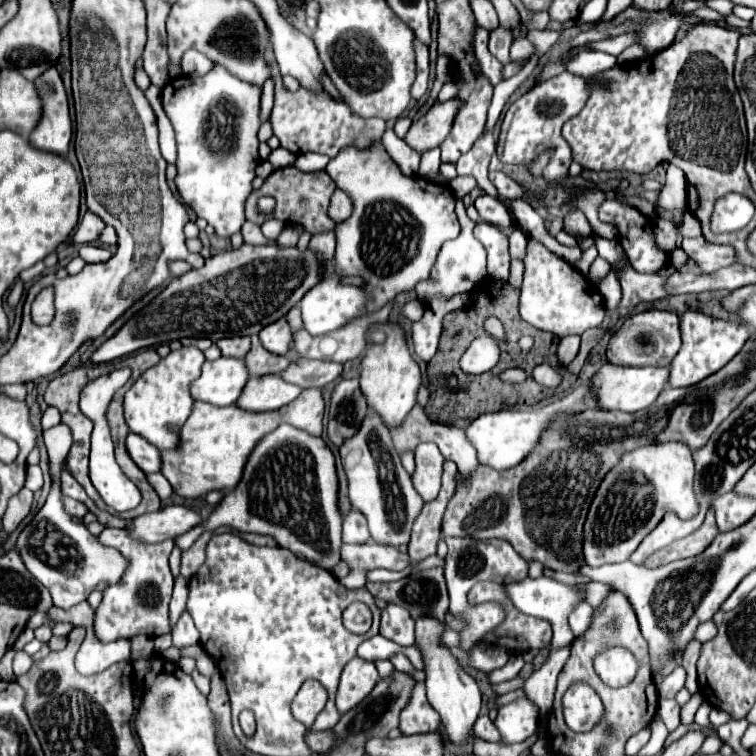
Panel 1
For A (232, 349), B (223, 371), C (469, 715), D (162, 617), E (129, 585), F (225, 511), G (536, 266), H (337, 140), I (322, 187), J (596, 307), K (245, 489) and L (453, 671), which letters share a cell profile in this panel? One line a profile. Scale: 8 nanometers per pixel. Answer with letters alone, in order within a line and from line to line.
A
B
C L
D E
F K
G J
H
I

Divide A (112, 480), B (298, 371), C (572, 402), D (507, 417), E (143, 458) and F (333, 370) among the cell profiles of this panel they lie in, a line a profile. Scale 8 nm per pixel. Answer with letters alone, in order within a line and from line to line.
A
B F
C D
E

